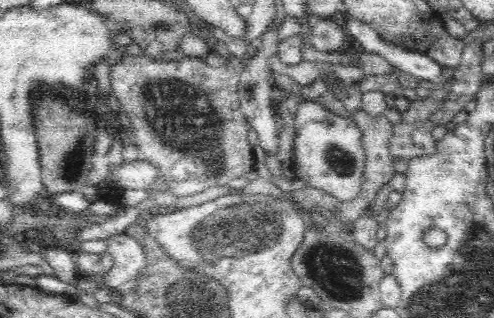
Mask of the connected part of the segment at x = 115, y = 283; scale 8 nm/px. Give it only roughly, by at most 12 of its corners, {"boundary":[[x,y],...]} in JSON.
{"boundary":[[126,232],[105,241],[114,266],[103,288],[126,295],[146,267],[142,245]]}

